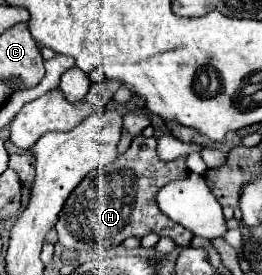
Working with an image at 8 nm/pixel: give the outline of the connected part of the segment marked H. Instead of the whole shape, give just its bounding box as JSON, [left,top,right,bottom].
[55,137,193,251]

